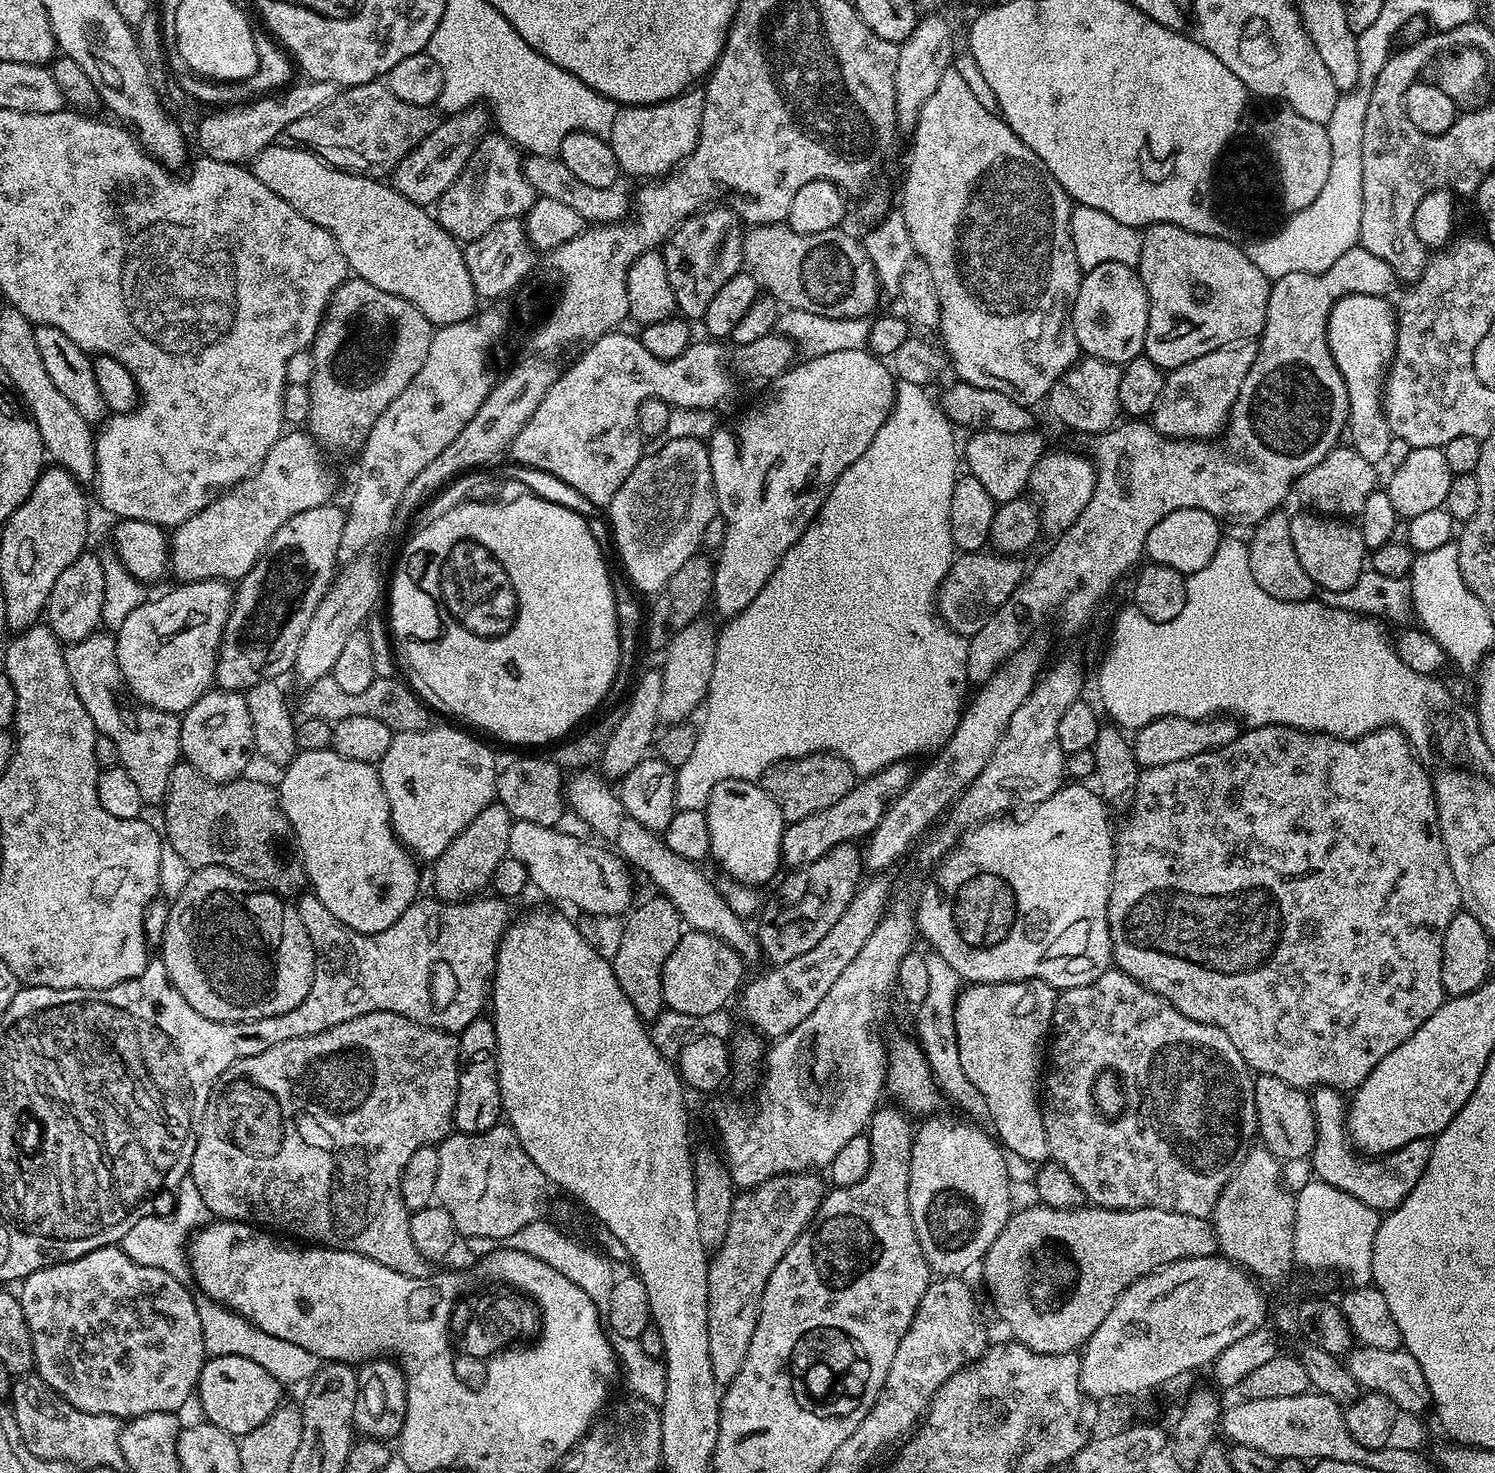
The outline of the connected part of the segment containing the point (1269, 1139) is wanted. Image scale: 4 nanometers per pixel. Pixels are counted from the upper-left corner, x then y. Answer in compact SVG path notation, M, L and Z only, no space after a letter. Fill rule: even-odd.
M1257 1075L1254 1079L1254 1106L1258 1136L1270 1154L1280 1162L1311 1157L1316 1145L1316 1119L1311 1095L1305 1089L1290 1086L1290 1082L1282 1082L1282 1078Z

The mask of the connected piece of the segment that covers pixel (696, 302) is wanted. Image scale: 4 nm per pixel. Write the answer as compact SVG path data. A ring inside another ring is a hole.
M708 206L689 220L677 224L672 235L664 241L662 251L666 262L666 278L674 290L676 307L681 317L699 321L706 314L706 306L745 267L743 242L745 229L742 221L727 206ZM741 228L741 229L740 229Z

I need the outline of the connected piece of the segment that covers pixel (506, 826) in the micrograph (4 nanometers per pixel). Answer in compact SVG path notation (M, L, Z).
M494 802L446 846L446 850L431 865L432 876L436 879L435 895L445 902L459 902L481 895L492 883L494 870L498 870L498 862L508 855L510 846L510 830L514 821L500 803Z

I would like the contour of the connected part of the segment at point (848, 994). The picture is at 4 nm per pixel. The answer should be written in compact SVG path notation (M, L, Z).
M898 898L893 899L888 906L888 911L881 918L881 921L878 922L874 934L867 939L865 946L855 955L850 966L847 966L846 970L843 970L842 974L835 979L834 986L830 987L825 998L815 1007L814 1012L801 1025L795 1026L794 1030L790 1030L789 1033L777 1039L772 1044L772 1049L767 1049L766 1055L762 1060L762 1074L764 1072L764 1077L761 1075L758 1080L760 1093L756 1096L756 1109L747 1108L744 1104L720 1104L713 1110L712 1124L716 1127L717 1134L720 1135L720 1146L718 1148L722 1153L724 1164L727 1165L731 1183L737 1189L756 1188L770 1178L787 1176L789 1172L812 1172L813 1170L827 1169L828 1164L834 1158L834 1154L838 1154L838 1150L842 1150L842 1146L846 1146L846 1142L850 1142L850 1138L861 1135L867 1129L873 1112L876 1111L881 1103L880 1092L882 1096L882 1091L886 1086L888 1057L886 1055L885 1041L883 1039L880 1041L880 1023L883 1022L884 1015L888 1012L888 1003L892 1000L892 992L894 996L894 993L897 991L896 979L898 978L898 968L902 966L902 958L906 958L906 954L913 951L915 944L912 943L915 940L918 940L918 929L916 927L913 905L911 903L907 904L904 900L898 900Z

